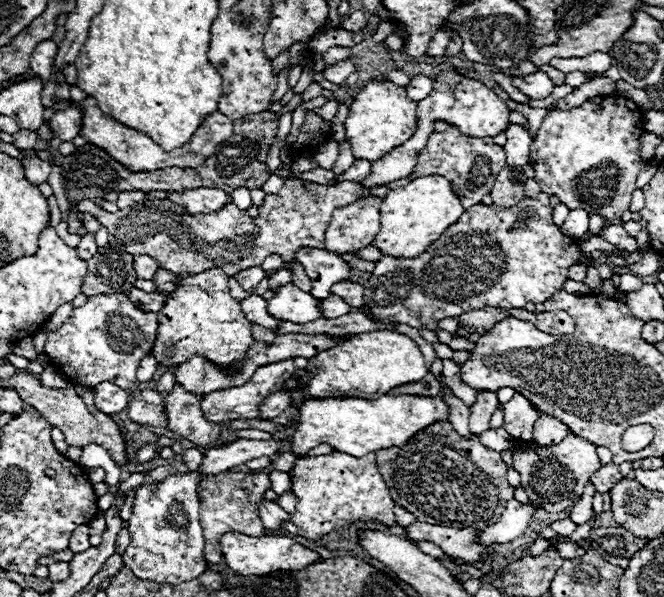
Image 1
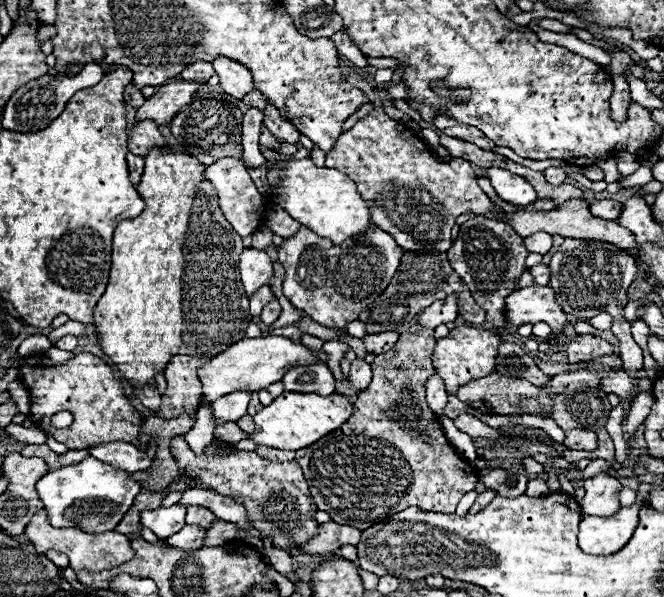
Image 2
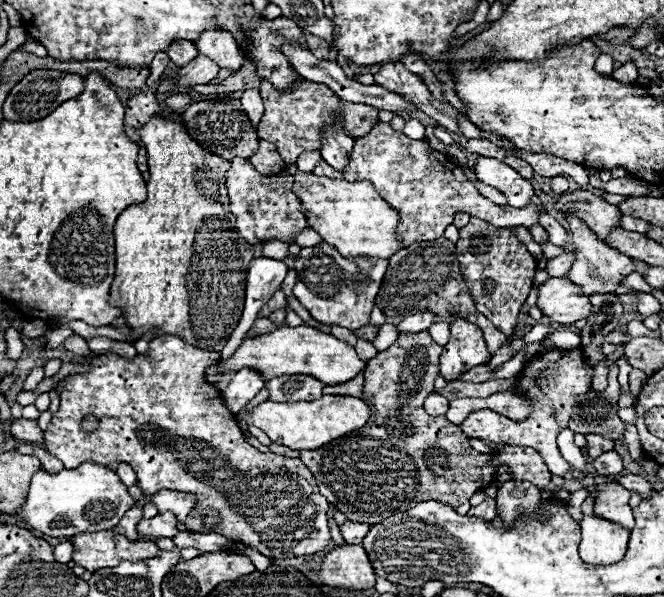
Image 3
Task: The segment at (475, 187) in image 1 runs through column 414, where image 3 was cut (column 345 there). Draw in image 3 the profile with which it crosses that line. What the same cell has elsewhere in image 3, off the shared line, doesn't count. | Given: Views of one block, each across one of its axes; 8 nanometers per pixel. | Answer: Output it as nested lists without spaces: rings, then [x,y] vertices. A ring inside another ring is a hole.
[[[378,122],[366,136],[354,140],[348,166],[342,174],[348,180],[370,180],[376,192],[398,212],[400,222],[396,234],[402,248],[414,242],[436,240],[444,236],[446,226],[454,222],[454,216],[458,212],[468,212],[476,218],[484,218],[486,222],[492,222],[500,228],[534,226],[538,224],[540,216],[536,206],[516,210],[490,202],[464,176],[464,170],[458,164],[432,150],[426,140],[406,138],[402,132],[392,130],[386,122]]]

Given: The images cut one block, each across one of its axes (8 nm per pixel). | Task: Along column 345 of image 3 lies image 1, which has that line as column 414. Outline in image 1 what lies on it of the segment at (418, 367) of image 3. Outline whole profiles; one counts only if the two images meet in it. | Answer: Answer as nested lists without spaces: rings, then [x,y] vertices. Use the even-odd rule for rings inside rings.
[[[436,422],[410,438],[404,446],[376,452],[376,464],[384,482],[390,488],[394,502],[412,512],[420,522],[428,524],[486,530],[502,516],[506,502],[514,498],[514,488],[506,480],[506,464],[502,462],[500,454],[482,446],[476,438],[460,438],[450,422]]]

